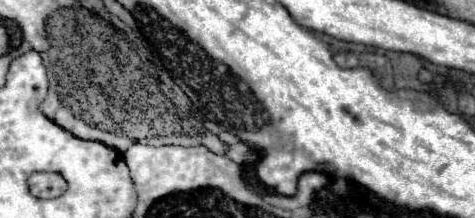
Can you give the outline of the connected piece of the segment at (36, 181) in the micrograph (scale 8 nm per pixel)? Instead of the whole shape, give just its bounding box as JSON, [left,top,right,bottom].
[28,173,66,199]

